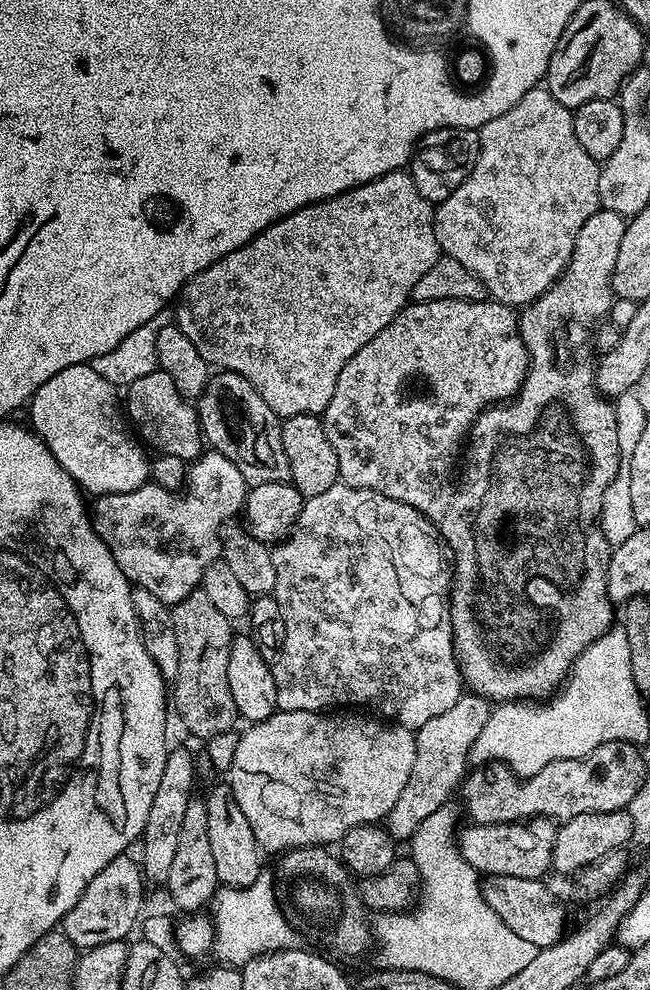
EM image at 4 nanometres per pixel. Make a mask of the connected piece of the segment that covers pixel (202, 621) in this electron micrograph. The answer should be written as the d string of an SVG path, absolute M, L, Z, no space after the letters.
M199 588L192 591L182 600L182 602L171 607L172 624L176 632L176 641L178 641L178 672L172 681L170 696L172 704L180 712L190 734L201 741L208 741L218 735L229 733L235 724L238 724L236 707L234 706L234 697L230 695L230 686L227 685L227 663L230 658L230 646L234 629L233 623L223 616L221 611L215 607L208 594Z

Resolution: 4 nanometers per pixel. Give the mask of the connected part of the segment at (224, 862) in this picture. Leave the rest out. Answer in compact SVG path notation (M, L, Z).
M221 782L214 785L203 801L217 881L226 888L248 888L250 882L260 877L262 849L254 838L254 830L250 830L250 822L246 822L246 814L242 814L242 806L238 806L238 798L234 798L231 784Z

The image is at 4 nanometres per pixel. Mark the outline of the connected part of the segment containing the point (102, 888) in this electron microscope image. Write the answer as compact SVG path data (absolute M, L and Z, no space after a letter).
M125 854L114 858L106 870L98 870L82 890L82 898L64 915L62 930L78 950L102 946L102 942L127 941L128 935L141 923L146 881L141 865Z

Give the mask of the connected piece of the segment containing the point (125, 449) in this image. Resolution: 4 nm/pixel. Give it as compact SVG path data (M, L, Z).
M81 362L58 370L58 374L50 378L50 382L42 382L38 390L32 393L26 408L26 413L32 419L32 431L40 437L50 454L62 466L62 470L66 470L66 474L70 474L70 478L74 478L85 493L92 492L93 497L126 494L130 490L138 490L150 480L149 453L134 439L122 415L121 401L120 404L116 401L116 392L117 385L106 382L106 378L102 378L102 374L98 374L91 363Z

